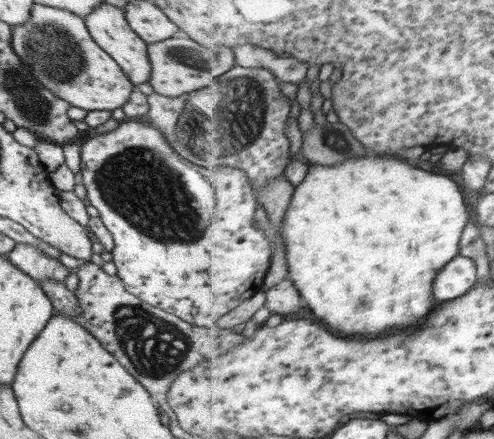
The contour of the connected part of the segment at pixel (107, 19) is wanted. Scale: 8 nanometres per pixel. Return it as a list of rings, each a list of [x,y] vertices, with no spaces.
[[[103,3],[95,8],[84,20],[89,37],[94,44],[103,50],[127,76],[131,84],[143,84],[149,80],[149,60],[147,58],[146,43],[140,40],[135,32],[129,28],[124,18],[123,9],[111,7]]]

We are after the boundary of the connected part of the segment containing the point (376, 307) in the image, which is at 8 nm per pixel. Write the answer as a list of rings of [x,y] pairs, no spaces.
[[[368,154],[361,158],[347,158],[345,162],[337,166],[323,166],[312,164],[304,180],[295,187],[295,194],[291,200],[291,206],[287,210],[285,220],[283,220],[283,239],[285,239],[287,252],[287,265],[291,280],[300,290],[305,304],[323,318],[325,324],[329,324],[330,329],[339,330],[343,334],[361,334],[361,336],[381,336],[381,334],[391,334],[391,332],[401,332],[407,328],[413,328],[409,324],[421,324],[431,312],[440,304],[435,299],[434,282],[438,274],[461,253],[462,234],[467,224],[470,223],[471,214],[467,210],[465,197],[459,184],[455,179],[447,178],[447,174],[432,173],[415,166],[415,161],[403,160],[395,155]]]

